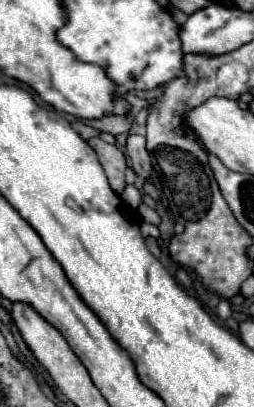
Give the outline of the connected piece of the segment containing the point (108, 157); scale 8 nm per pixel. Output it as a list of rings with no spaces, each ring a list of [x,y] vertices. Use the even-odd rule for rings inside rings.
[[[90,138],[88,144],[94,148],[94,152],[98,154],[98,160],[108,176],[108,182],[112,186],[112,190],[116,194],[122,194],[126,180],[124,180],[124,172],[126,172],[126,156],[112,144],[102,142],[100,138]]]

